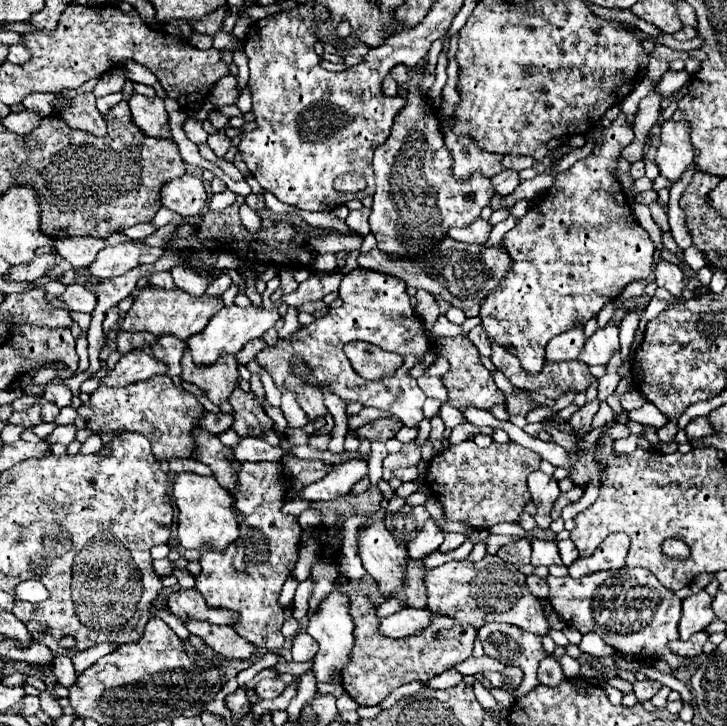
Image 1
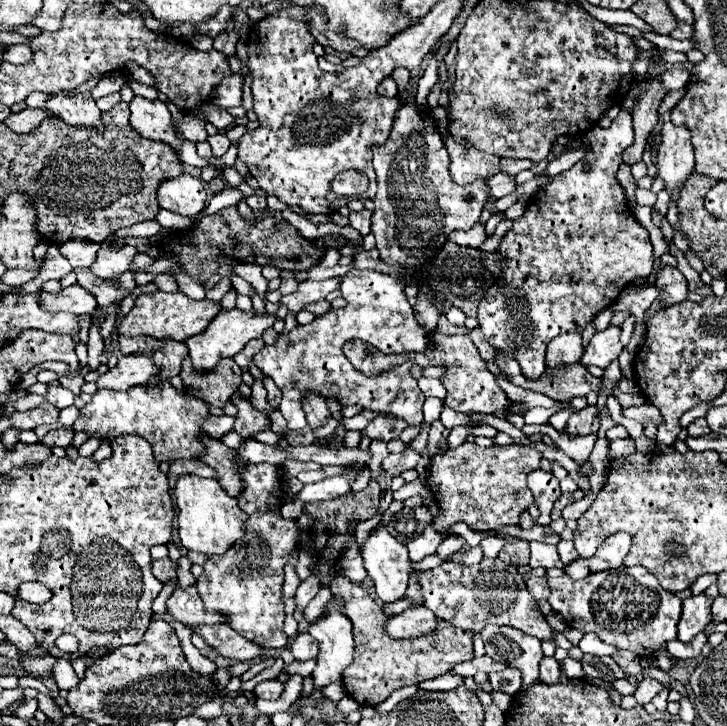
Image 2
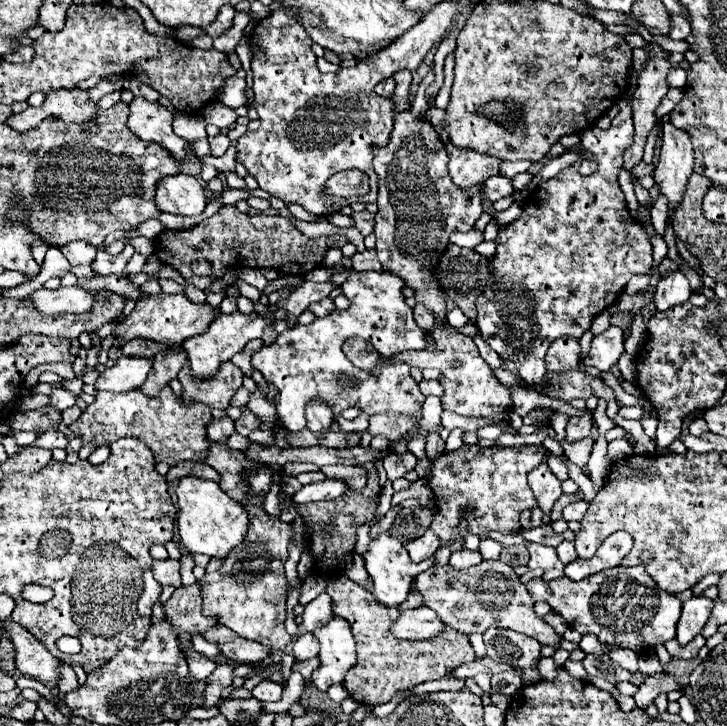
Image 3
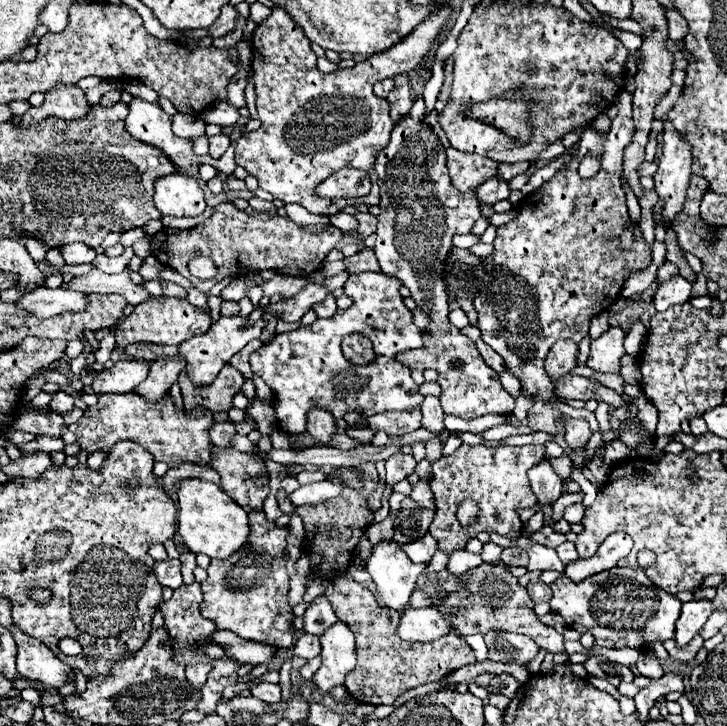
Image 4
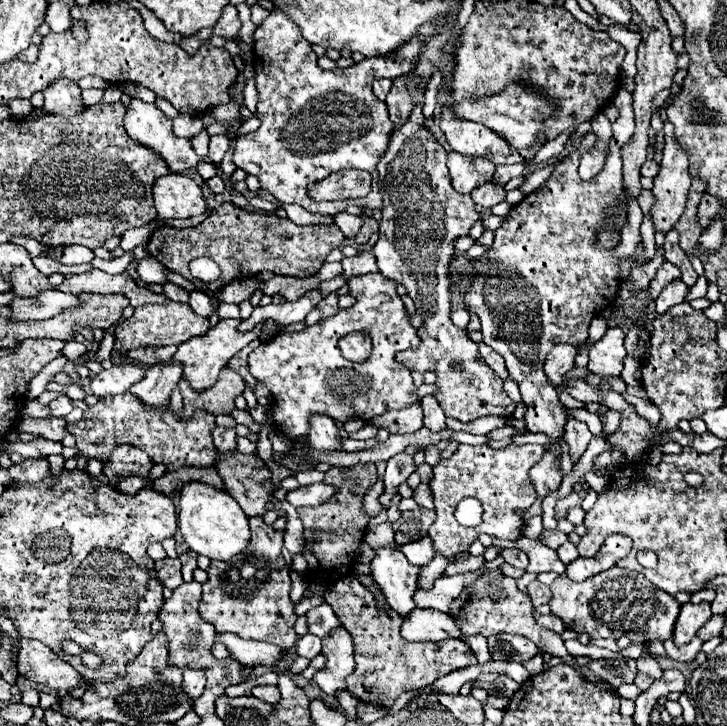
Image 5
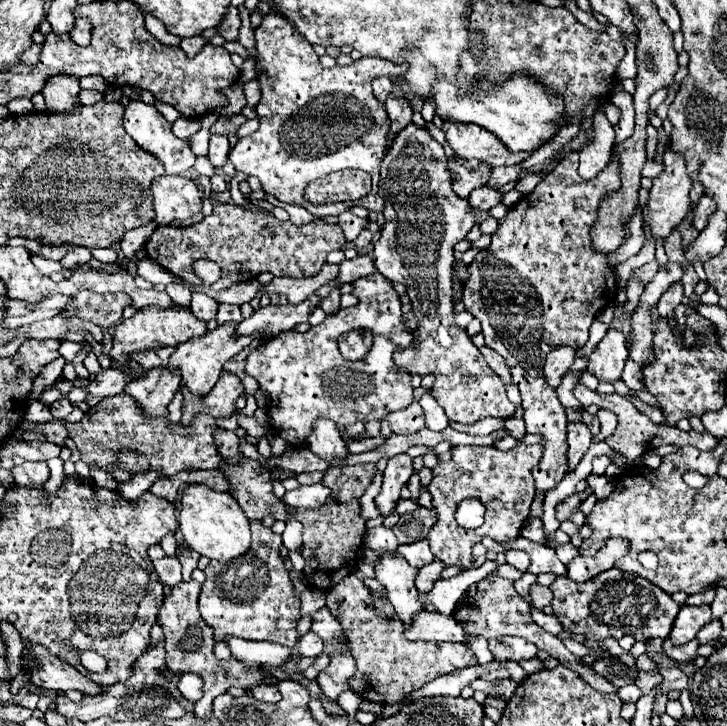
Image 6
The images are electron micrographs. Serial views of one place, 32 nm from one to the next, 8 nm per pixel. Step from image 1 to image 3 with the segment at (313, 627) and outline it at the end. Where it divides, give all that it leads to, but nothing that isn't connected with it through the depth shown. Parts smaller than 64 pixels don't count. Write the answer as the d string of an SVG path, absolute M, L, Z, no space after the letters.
M332 614L328 622L312 632L320 640L320 666L312 672L312 684L326 690L334 682L344 680L344 672L356 662L356 644L348 620Z

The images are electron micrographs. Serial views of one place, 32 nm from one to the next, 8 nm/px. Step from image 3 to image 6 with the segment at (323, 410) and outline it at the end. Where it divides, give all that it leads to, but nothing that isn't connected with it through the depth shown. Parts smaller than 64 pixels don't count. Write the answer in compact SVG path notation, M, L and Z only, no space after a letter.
M328 418L314 422L312 434L308 436L308 448L316 456L328 460L330 466L342 466L340 462L334 462L334 458L342 460L348 454L346 444L344 444L336 424L332 420L328 420Z

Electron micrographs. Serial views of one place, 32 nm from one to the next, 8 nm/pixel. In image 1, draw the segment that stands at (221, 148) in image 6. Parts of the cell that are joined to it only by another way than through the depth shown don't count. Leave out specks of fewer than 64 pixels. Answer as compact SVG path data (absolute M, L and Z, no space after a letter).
M220 130L220 132L214 132L214 134L210 134L208 136L208 146L214 150L214 154L216 156L224 156L228 150L230 150L230 146L232 146L232 140Z

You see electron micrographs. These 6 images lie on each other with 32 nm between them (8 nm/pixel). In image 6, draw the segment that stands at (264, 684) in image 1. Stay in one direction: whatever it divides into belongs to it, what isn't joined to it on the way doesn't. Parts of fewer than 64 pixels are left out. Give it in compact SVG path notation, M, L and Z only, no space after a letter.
M256 686L256 688L252 688L252 696L260 702L278 702L280 700L280 692L276 686Z

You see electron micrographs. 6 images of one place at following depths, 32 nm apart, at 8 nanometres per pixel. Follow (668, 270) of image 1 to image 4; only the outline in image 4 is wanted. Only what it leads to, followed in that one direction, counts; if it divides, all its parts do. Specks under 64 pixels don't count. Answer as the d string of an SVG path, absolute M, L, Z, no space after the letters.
M676 274L670 280L660 284L660 288L654 294L654 306L658 312L664 312L666 308L670 308L674 304L688 302L690 294L692 294L692 284L684 276Z

